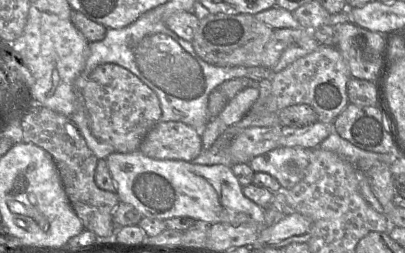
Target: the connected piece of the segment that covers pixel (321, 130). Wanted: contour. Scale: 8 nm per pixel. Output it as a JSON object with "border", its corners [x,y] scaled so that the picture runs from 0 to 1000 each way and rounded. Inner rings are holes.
{"border":[[[780,478],[748,502],[694,502],[691,581],[788,581],[822,518],[822,486]]]}

